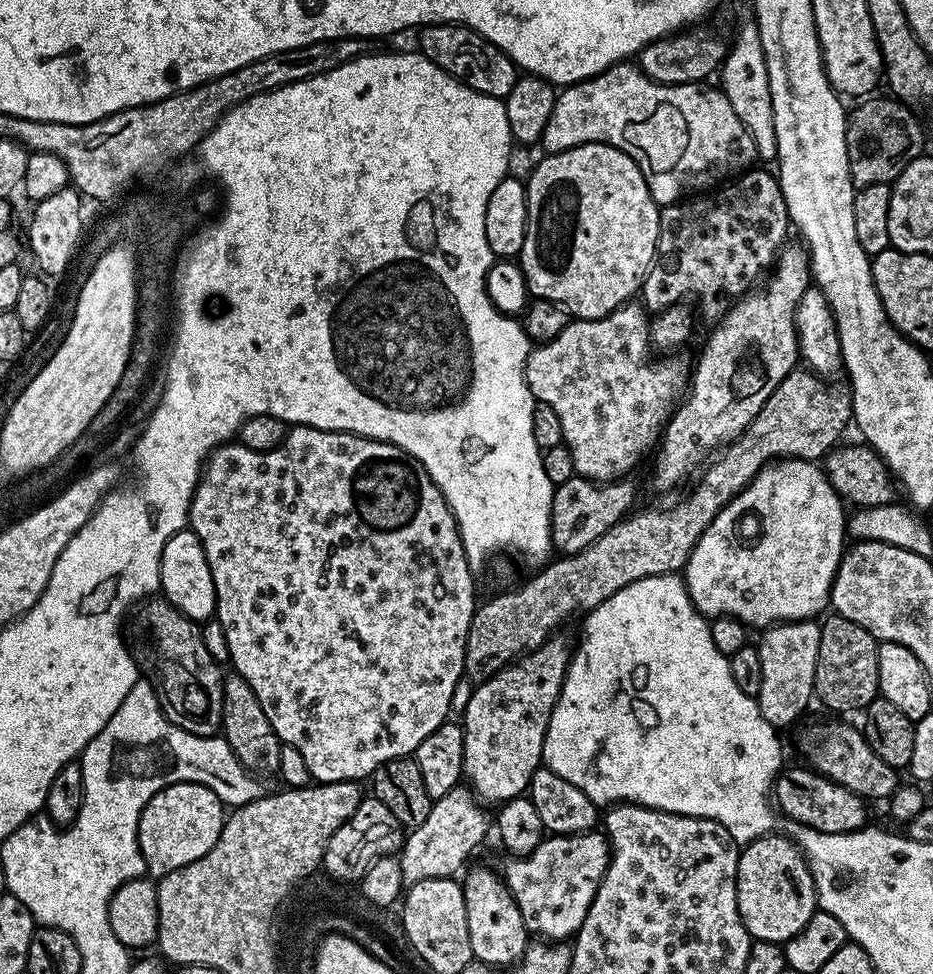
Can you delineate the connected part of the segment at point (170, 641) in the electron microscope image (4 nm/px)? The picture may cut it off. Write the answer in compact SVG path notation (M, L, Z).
M145 598L135 605L136 617L126 624L126 643L136 650L144 632L144 645L138 652L138 668L154 686L161 710L174 726L199 736L215 736L221 731L222 690L221 665L206 650L201 625L182 614L169 600Z

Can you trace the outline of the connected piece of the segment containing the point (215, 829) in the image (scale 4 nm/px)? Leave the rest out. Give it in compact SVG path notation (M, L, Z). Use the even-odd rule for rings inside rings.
M192 781L168 784L151 798L139 815L139 850L149 875L159 878L202 859L221 836L225 819L226 806L209 787Z

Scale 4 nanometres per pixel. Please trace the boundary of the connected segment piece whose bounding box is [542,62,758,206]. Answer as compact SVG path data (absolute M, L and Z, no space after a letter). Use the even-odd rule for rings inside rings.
M618 63L612 68L607 68L602 74L592 76L589 80L567 85L567 87L557 95L556 105L553 108L553 113L550 114L543 135L542 147L544 146L545 148L543 151L548 154L553 152L565 152L571 148L577 148L580 144L594 143L614 146L618 150L625 152L625 154L640 167L648 183L650 194L654 198L654 202L661 206L675 204L683 201L685 198L691 197L693 194L700 194L705 190L715 189L721 182L727 181L729 178L751 169L753 165L755 165L752 163L757 163L758 157L756 155L754 138L748 132L746 125L743 125L742 122L739 121L738 115L734 114L733 107L730 106L730 102L724 96L721 89L716 86L714 86L714 88L704 87L708 86L700 82L694 84L660 84L657 80L650 79L650 77L635 63Z

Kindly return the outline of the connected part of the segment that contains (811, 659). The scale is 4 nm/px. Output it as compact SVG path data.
M815 619L810 620L790 620L787 622L781 622L771 625L763 629L762 635L764 636L758 641L758 647L760 650L760 657L762 658L762 690L758 697L758 703L760 705L760 713L766 718L766 722L770 722L778 730L784 730L787 724L792 724L804 711L808 708L808 703L813 703L814 693L816 687L814 686L814 678L816 677L816 663L818 662L818 646L820 645L820 624Z

